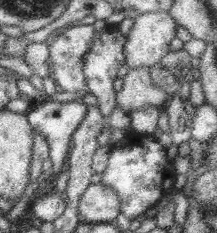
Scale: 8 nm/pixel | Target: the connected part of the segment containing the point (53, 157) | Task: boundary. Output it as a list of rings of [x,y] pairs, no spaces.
[[[82,101],[73,102],[45,102],[41,105],[35,106],[33,110],[28,114],[28,119],[32,124],[32,127],[36,132],[41,133],[49,141],[50,144],[50,161],[52,162],[52,177],[46,180],[46,187],[43,184],[40,185],[38,190],[33,196],[33,200],[54,191],[55,179],[63,170],[68,168],[68,158],[70,157],[70,151],[72,150],[73,144],[72,139],[74,138],[75,132],[80,127],[80,124],[84,122],[85,116],[88,115],[90,107],[84,104]]]

